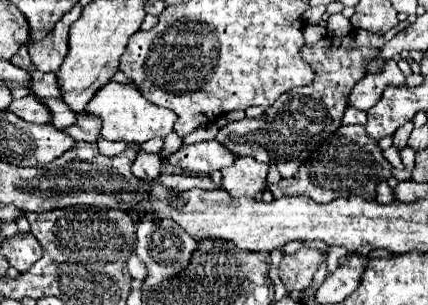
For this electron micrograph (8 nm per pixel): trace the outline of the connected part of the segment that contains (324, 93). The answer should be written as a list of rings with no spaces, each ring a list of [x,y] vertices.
[[[401,23],[381,37],[365,33],[363,29],[353,29],[345,37],[327,35],[311,47],[303,45],[301,53],[303,59],[309,61],[309,65],[313,65],[315,81],[307,87],[297,87],[281,95],[269,107],[269,111],[263,113],[261,119],[243,119],[219,129],[217,141],[239,157],[249,155],[257,161],[279,165],[283,177],[293,177],[293,173],[297,173],[297,169],[309,157],[309,153],[317,149],[317,145],[321,145],[321,141],[325,141],[341,125],[341,117],[347,109],[349,91],[365,75],[365,67],[373,59],[373,55],[379,53],[381,43],[391,39],[403,27],[405,25]]]

